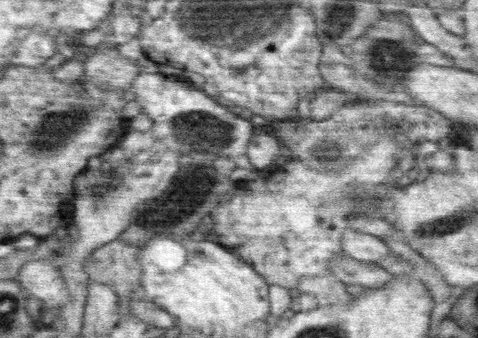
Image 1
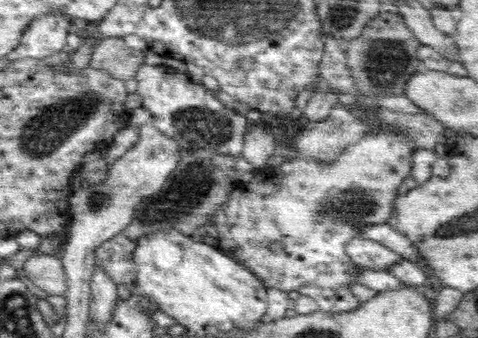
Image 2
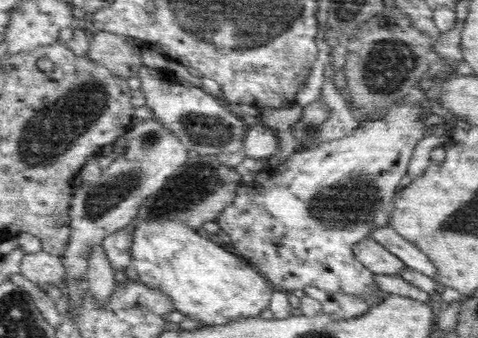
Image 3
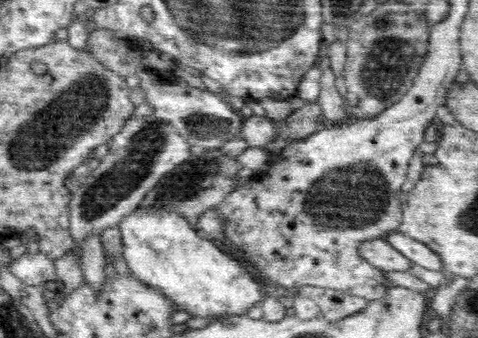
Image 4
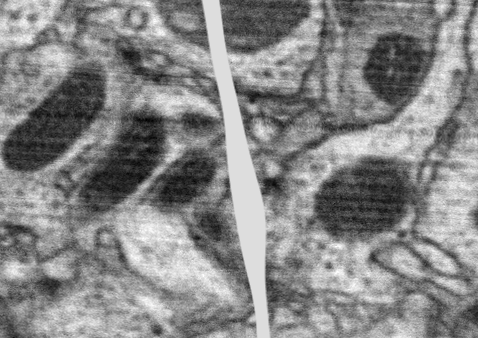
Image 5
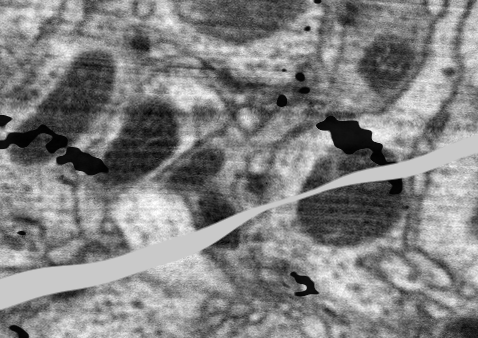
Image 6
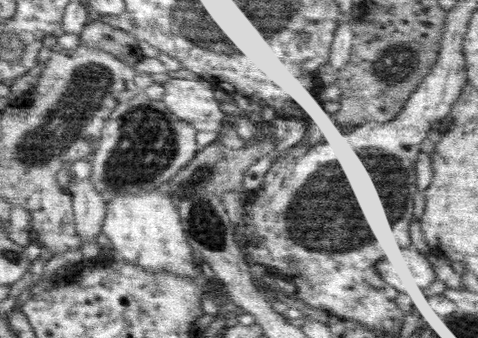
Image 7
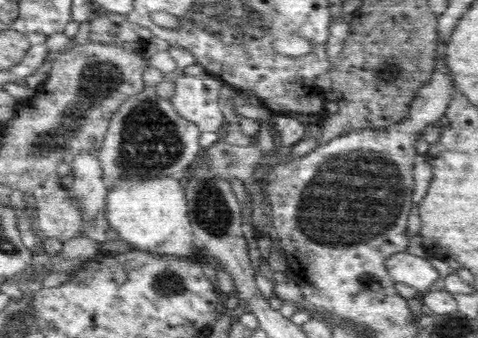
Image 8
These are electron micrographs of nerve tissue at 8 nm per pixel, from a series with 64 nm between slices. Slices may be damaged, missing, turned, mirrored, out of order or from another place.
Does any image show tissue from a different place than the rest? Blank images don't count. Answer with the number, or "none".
none

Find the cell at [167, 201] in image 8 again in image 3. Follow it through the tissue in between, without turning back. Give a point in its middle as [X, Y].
[210, 285]

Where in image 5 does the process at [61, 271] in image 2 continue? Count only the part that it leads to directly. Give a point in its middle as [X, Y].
[15, 267]

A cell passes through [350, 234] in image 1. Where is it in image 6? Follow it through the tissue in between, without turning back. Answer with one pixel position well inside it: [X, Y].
[397, 270]

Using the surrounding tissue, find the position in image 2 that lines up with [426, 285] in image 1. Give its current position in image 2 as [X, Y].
[429, 287]

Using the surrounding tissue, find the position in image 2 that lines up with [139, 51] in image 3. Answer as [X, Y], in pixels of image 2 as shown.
[141, 51]

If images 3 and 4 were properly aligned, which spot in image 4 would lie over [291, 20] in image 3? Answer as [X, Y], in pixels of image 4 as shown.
[293, 27]

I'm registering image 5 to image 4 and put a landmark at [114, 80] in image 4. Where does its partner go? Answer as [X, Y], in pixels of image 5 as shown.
[106, 80]

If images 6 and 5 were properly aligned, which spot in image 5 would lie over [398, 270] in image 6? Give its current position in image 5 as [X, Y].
[409, 262]

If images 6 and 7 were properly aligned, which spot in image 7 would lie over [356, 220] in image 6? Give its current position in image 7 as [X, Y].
[347, 225]

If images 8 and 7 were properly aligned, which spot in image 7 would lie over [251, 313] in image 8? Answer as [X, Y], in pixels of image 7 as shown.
[249, 316]

